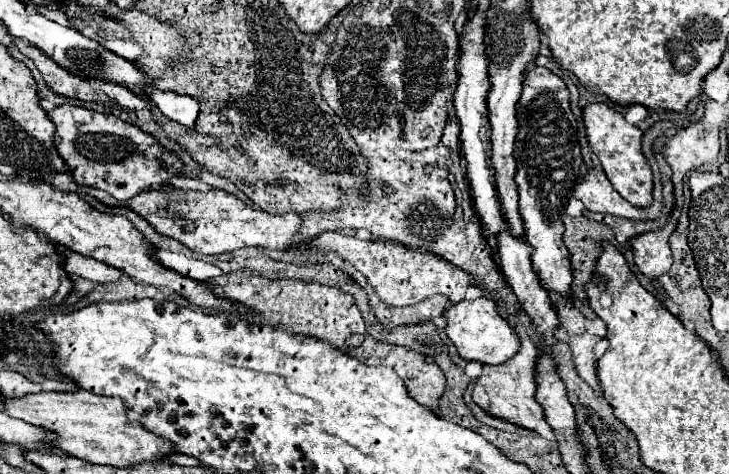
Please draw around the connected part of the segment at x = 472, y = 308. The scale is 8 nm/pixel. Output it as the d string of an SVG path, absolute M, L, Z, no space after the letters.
M478 297L474 301L460 301L444 311L446 335L456 345L458 355L466 361L478 361L486 365L498 365L508 361L520 347L514 329L498 315L496 303L490 297Z

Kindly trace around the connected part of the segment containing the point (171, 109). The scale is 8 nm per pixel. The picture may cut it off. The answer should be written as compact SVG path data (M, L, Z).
M152 91L152 101L158 105L158 109L168 117L178 121L184 127L194 125L198 117L198 101L186 95L174 95L174 93L162 93L162 91Z

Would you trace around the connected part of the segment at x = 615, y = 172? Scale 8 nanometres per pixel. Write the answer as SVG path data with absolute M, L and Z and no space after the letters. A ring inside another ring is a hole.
M606 103L586 105L582 109L582 119L586 127L586 139L592 151L596 153L596 157L600 159L600 165L606 177L610 179L612 187L632 205L648 207L652 203L652 171L646 157L642 155L642 145L640 145L642 131L630 125L628 121L624 121L624 117L618 111L610 109Z

